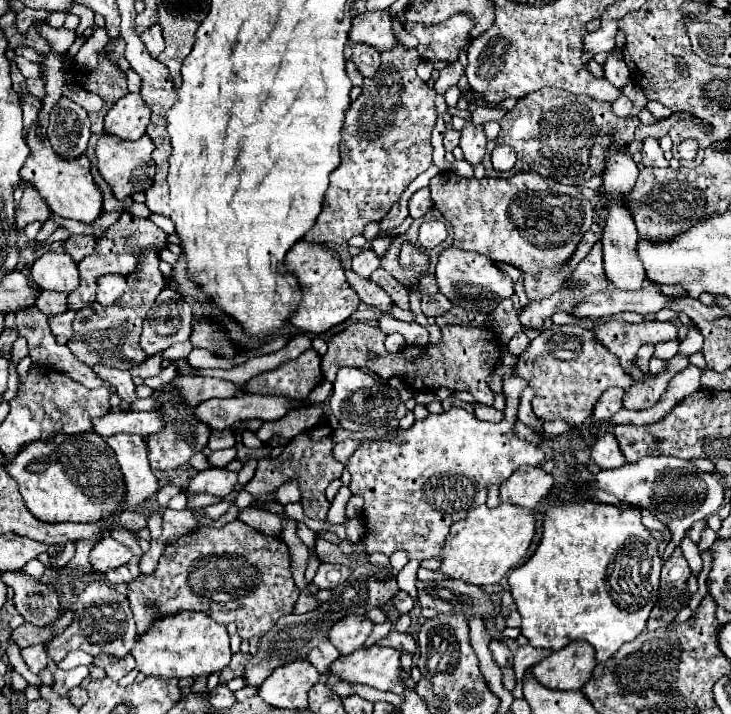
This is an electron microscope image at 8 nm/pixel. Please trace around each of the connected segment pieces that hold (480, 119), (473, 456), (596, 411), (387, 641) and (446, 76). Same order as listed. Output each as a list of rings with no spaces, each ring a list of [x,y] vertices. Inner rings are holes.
[[[477,106],[473,110],[473,122],[475,124],[483,124],[485,120],[495,120],[499,122],[501,116],[505,116],[507,110],[505,108],[485,108],[485,106]]]
[[[501,344],[501,360],[497,364],[497,374],[501,374],[503,391],[506,395],[505,420],[501,424],[483,422],[475,414],[463,408],[451,408],[449,412],[429,414],[425,420],[417,420],[411,428],[393,428],[397,434],[391,440],[361,440],[359,448],[351,454],[345,468],[351,472],[351,492],[363,498],[363,522],[365,536],[363,544],[367,552],[381,552],[391,556],[395,550],[409,552],[409,562],[397,575],[397,585],[407,592],[413,600],[418,600],[415,572],[425,558],[439,556],[443,542],[449,534],[453,522],[463,520],[467,512],[475,506],[485,504],[487,488],[491,484],[503,484],[519,466],[541,466],[545,462],[545,452],[539,446],[533,446],[527,440],[519,440],[513,434],[513,424],[517,420],[517,406],[527,382],[513,376],[517,356],[507,350],[507,344]]]
[[[609,388],[597,400],[597,404],[593,408],[593,416],[597,420],[611,420],[611,416],[623,408],[623,396],[625,396],[623,388]]]
[[[391,630],[391,632],[389,632],[385,638],[381,638],[377,644],[379,644],[379,646],[391,646],[391,648],[395,648],[395,650],[399,650],[399,652],[409,652],[411,656],[415,656],[415,654],[419,652],[415,638],[413,638],[411,634],[407,634],[407,632],[397,632],[397,630]]]
[[[455,61],[440,70],[439,78],[434,84],[434,90],[437,94],[444,95],[450,87],[457,85],[461,77],[464,75],[464,70],[465,68],[459,61]]]

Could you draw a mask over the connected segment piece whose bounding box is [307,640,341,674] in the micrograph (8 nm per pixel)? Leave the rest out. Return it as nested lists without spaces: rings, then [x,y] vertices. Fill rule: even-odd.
[[[321,640],[321,644],[317,648],[313,648],[307,654],[307,660],[321,672],[321,674],[331,674],[331,664],[339,658],[341,654],[337,652],[337,648],[333,648],[333,644],[329,640]]]

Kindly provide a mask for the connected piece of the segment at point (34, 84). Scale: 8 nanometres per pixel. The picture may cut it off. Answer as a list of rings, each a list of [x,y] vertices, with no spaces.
[[[41,78],[27,80],[27,90],[29,90],[37,100],[43,102],[43,98],[45,98],[45,82],[43,82]]]

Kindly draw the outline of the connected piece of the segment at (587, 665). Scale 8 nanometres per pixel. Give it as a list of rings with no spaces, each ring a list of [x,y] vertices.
[[[575,640],[565,648],[543,658],[531,668],[533,676],[553,690],[581,690],[597,666],[595,650],[583,640]]]

